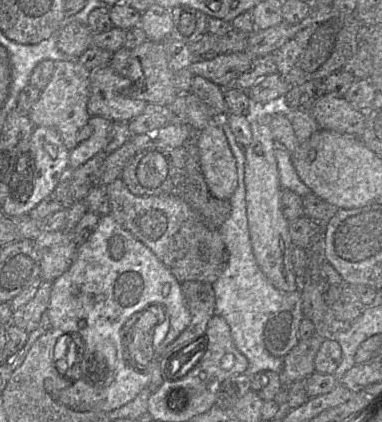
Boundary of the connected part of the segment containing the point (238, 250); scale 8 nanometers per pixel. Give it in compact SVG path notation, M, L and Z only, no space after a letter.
M224 117L220 119L220 126L236 159L238 185L229 198L231 212L218 229L226 246L227 254L224 257L223 271L212 284L215 294L215 314L222 316L227 321L236 348L248 360L248 367L244 374L253 376L260 371L274 371L280 374L283 368L283 358L275 357L268 352L264 343L264 330L267 320L280 309L283 293L286 292L281 292L270 283L255 259L246 211L245 147L236 141Z

